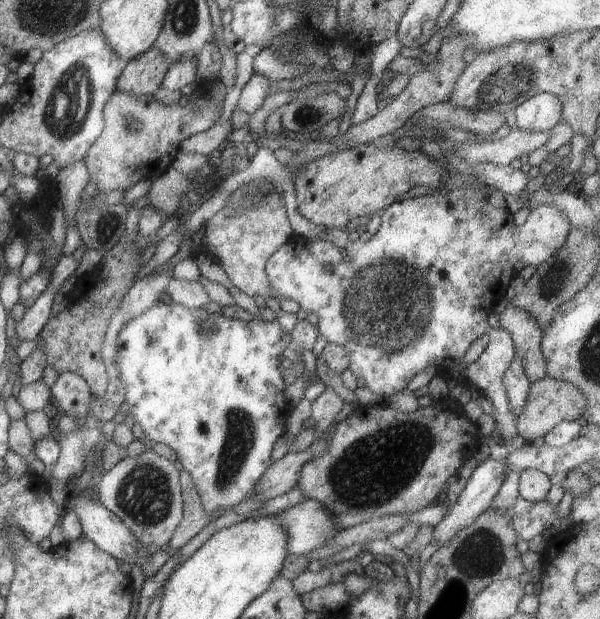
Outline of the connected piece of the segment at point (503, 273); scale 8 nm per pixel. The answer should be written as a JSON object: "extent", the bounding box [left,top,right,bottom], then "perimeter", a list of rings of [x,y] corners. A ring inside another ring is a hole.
{"extent":[265,184,571,444],"perimeter":[[[468,184],[468,186],[462,186],[462,188],[454,188],[446,193],[439,194],[437,190],[432,190],[431,194],[426,194],[420,197],[414,197],[410,199],[394,201],[389,204],[381,213],[381,223],[375,234],[366,242],[356,240],[348,242],[344,246],[344,252],[336,244],[324,239],[324,238],[306,238],[302,235],[292,234],[288,242],[285,242],[270,255],[270,258],[265,262],[266,278],[268,278],[268,284],[272,288],[272,296],[276,300],[278,298],[290,298],[294,302],[300,305],[300,308],[306,312],[313,312],[317,318],[318,323],[315,325],[318,328],[318,335],[324,338],[325,343],[340,344],[344,350],[346,350],[346,356],[348,356],[348,370],[352,372],[355,378],[362,380],[364,386],[378,394],[378,396],[386,401],[389,396],[402,390],[406,387],[406,384],[412,380],[412,377],[417,372],[424,370],[428,364],[434,364],[437,369],[437,373],[445,373],[446,378],[450,382],[454,383],[455,378],[460,378],[464,382],[464,387],[476,388],[478,393],[481,393],[484,397],[490,399],[490,404],[494,407],[492,410],[491,418],[493,419],[493,429],[500,438],[502,438],[505,444],[509,443],[514,436],[517,435],[515,417],[516,414],[513,409],[510,408],[502,379],[512,362],[512,358],[515,355],[515,348],[510,338],[510,334],[504,329],[492,328],[488,325],[486,317],[491,311],[494,311],[502,304],[502,297],[506,292],[506,288],[509,286],[510,280],[513,279],[517,270],[514,268],[516,262],[528,266],[538,266],[542,264],[544,260],[548,260],[566,240],[568,232],[571,230],[570,222],[566,220],[566,216],[550,206],[550,204],[540,204],[540,206],[532,207],[525,220],[524,224],[517,226],[512,220],[512,214],[506,210],[505,207],[496,208],[492,206],[489,201],[489,196],[484,193],[482,188],[478,188],[477,184]],[[481,334],[486,334],[489,341],[484,348],[483,352],[476,358],[471,364],[466,364],[462,368],[456,368],[457,364],[462,364],[462,356],[464,352],[475,338],[478,338]]]}

